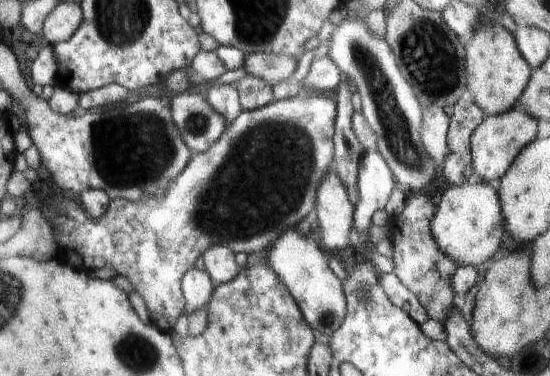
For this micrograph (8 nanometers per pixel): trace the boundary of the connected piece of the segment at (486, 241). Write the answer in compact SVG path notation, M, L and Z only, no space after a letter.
M474 177L462 185L443 184L441 191L443 193L439 195L435 192L436 211L431 221L431 234L439 249L447 253L447 257L451 257L457 265L473 265L478 268L490 262L500 248L503 234L507 232L503 231L505 221L501 216L497 188Z

